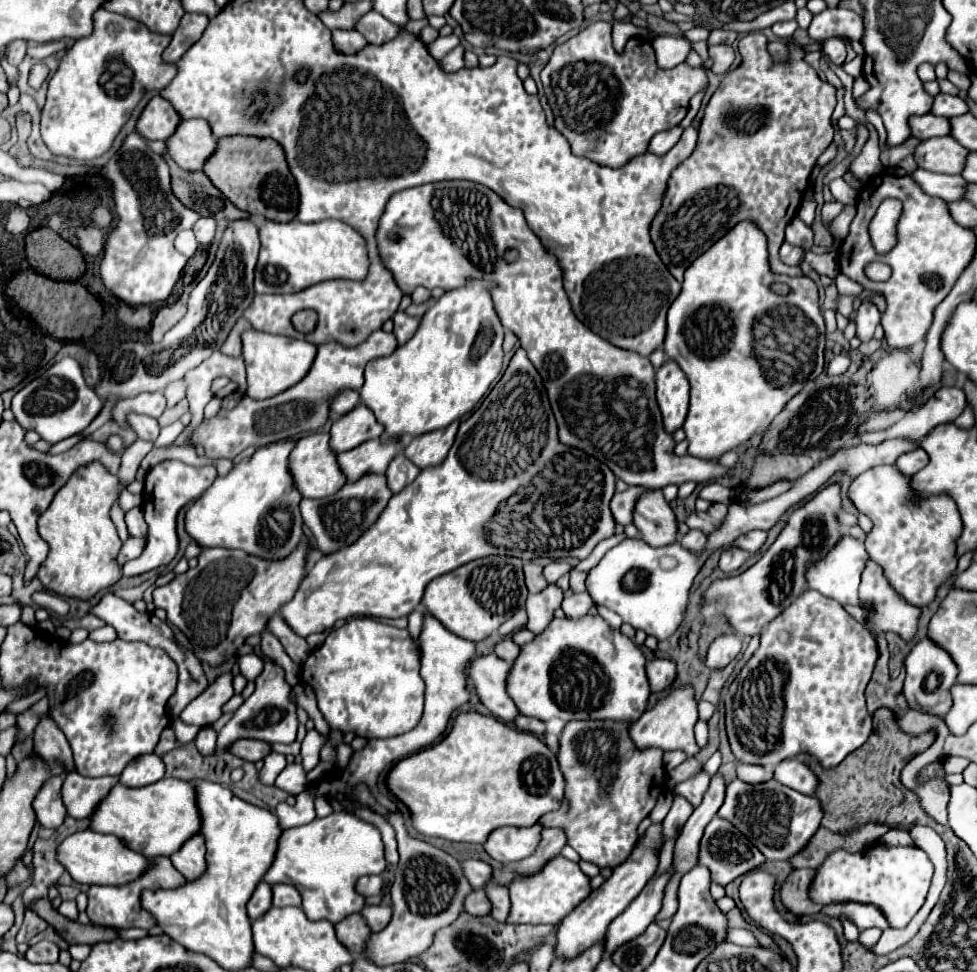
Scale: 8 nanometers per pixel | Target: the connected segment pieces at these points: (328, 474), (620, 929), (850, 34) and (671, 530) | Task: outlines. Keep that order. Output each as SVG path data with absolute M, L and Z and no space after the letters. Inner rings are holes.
M311 434L299 438L289 456L289 472L295 488L305 498L331 496L331 492L337 492L345 484L345 476L335 464L335 454L329 450L329 434Z
M667 874L649 880L647 886L641 890L641 894L627 906L625 912L621 912L611 924L605 934L605 954L611 956L619 946L627 944L635 936L643 934L643 930L655 920L659 912L659 904L663 898L663 884L667 884Z
M835 6L835 8L823 10L821 14L815 14L807 32L813 40L819 40L819 42L831 36L847 36L851 40L861 40L863 18L851 10Z
M647 490L637 500L633 524L649 546L669 546L677 540L677 518L661 490Z

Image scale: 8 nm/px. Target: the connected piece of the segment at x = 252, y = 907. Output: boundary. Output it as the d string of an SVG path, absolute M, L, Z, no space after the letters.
M259 882L259 886L255 888L249 904L247 904L247 912L251 920L259 920L271 906L273 906L273 892L271 886L267 882Z

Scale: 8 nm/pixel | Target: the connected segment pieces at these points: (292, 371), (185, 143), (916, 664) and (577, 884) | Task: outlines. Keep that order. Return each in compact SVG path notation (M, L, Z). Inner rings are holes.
M247 330L241 338L247 366L247 396L253 400L265 400L295 386L299 380L303 380L303 376L307 376L317 356L317 346L305 340L291 340L287 336L257 330Z
M201 118L181 120L179 128L167 142L169 156L179 164L179 168L189 172L201 172L207 160L215 154L217 140L209 124Z
M929 638L919 640L913 650L909 652L909 656L905 658L905 670L907 670L907 678L905 678L905 688L903 694L907 698L907 704L913 710L925 712L925 714L941 714L947 712L951 708L951 686L957 680L957 666L951 660L951 656L941 650L939 646L935 646Z
M557 856L539 872L539 876L533 876L533 880L515 880L509 888L511 894L511 916L507 922L511 924L551 924L557 926L567 914L571 914L589 894L591 894L591 878L581 872L579 864Z

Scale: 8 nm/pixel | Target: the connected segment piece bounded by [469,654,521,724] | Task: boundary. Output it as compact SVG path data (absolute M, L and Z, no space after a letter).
M489 654L473 660L469 668L469 678L473 680L473 686L481 702L491 710L491 714L505 720L507 724L513 724L515 718L521 716L521 712L507 692L509 672L511 672L509 662Z

